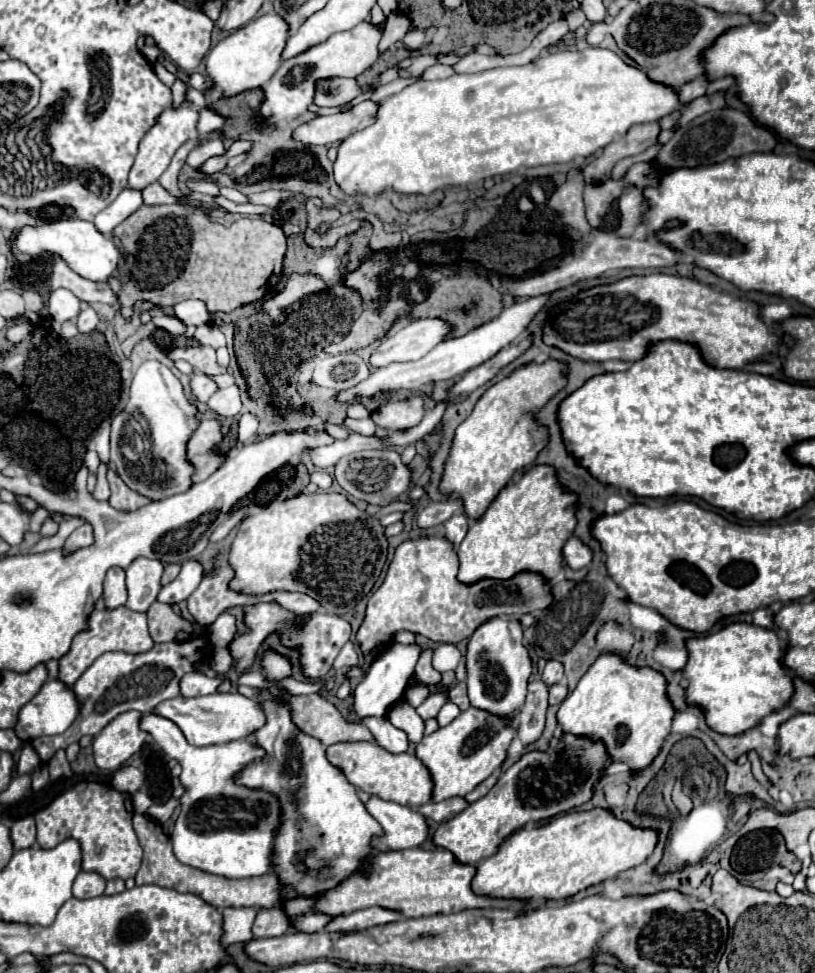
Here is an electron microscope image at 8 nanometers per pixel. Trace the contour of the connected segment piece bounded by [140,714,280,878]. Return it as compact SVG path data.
M144 714L140 728L152 734L162 750L176 758L182 766L180 782L184 794L180 798L180 816L176 820L170 840L174 854L182 864L218 874L224 878L262 876L270 870L272 836L278 824L278 800L268 792L252 792L250 788L236 786L234 774L246 764L264 756L264 750L250 740L234 740L220 746L192 746L176 724L162 716Z

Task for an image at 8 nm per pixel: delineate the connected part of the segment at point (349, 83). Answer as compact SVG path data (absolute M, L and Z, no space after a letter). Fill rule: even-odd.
M320 80L316 84L316 104L318 106L342 106L356 98L362 92L362 88L356 84L356 80Z

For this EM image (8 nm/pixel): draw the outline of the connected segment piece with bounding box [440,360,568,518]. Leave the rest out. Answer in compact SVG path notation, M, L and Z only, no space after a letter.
M558 360L522 364L510 376L488 388L472 414L456 428L440 490L444 494L460 494L464 500L464 512L470 518L480 518L500 488L510 482L514 472L534 464L540 450L548 446L548 428L538 422L536 414L566 384L568 366Z

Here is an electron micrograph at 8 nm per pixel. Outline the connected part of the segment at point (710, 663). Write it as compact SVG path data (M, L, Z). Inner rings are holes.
M738 622L708 636L692 638L686 646L690 658L682 672L690 680L686 688L688 704L698 706L708 726L720 734L748 732L794 696L794 682L782 662L786 648L774 630Z

